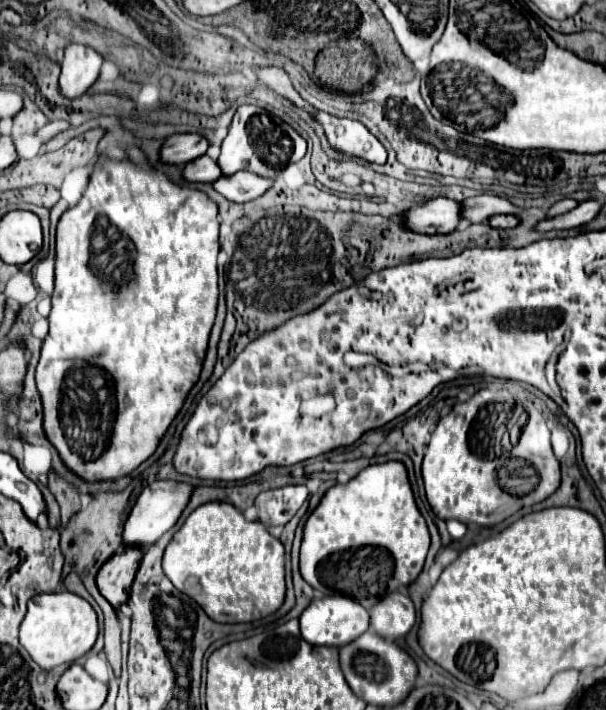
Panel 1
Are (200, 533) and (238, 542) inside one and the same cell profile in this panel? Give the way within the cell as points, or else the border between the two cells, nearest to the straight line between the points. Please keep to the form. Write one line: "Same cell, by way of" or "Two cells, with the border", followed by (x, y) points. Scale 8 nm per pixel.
Same cell, by way of (226, 523)

